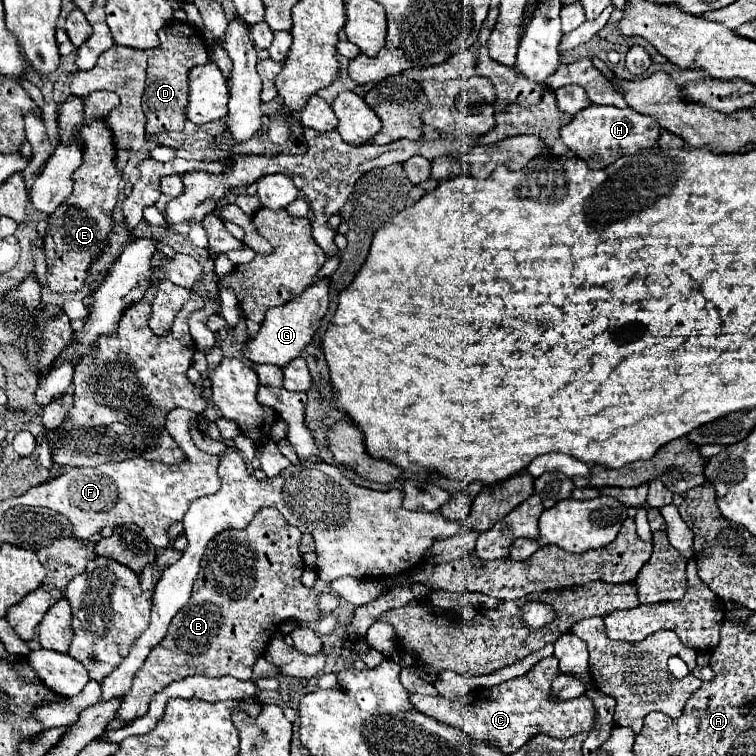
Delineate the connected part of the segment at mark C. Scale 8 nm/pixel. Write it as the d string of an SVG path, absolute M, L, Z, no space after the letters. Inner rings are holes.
M555 657L541 659L525 675L513 677L493 687L479 687L463 697L447 699L443 695L417 695L413 693L411 703L425 715L435 717L447 725L463 729L471 739L489 741L501 747L503 753L511 755L521 749L535 733L549 733L551 737L573 737L575 733L589 733L597 725L593 701L583 695L571 701L551 699L551 683L559 675L559 661Z

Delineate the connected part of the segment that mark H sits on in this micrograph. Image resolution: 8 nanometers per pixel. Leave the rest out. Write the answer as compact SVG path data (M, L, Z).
M589 105L581 113L573 115L571 123L561 127L561 141L581 157L591 169L601 169L623 155L637 153L639 149L653 147L661 135L661 127L655 117L641 115L633 109L619 109L609 105Z

